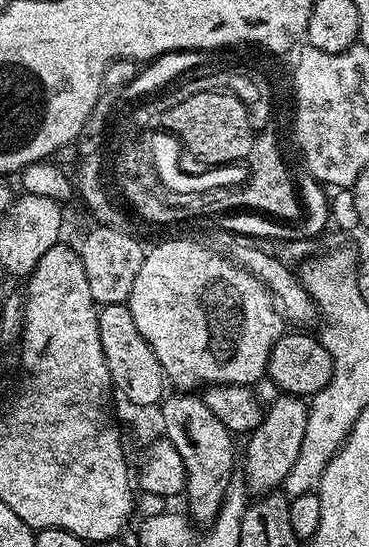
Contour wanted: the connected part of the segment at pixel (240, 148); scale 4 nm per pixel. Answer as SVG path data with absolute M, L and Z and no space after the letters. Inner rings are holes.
M226 91L195 93L188 103L177 105L169 116L163 116L164 127L173 127L173 134L181 135L181 139L201 155L201 159L237 159L237 155L242 155L248 160L253 154L255 132L251 117L243 101Z

